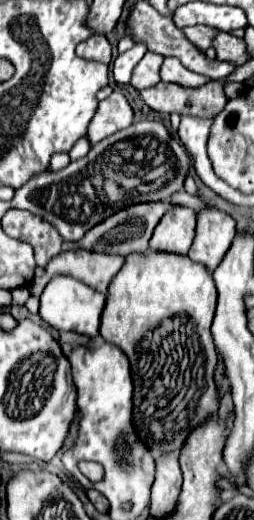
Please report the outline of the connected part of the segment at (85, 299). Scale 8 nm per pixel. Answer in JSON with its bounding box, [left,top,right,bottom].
[40,275,106,337]

